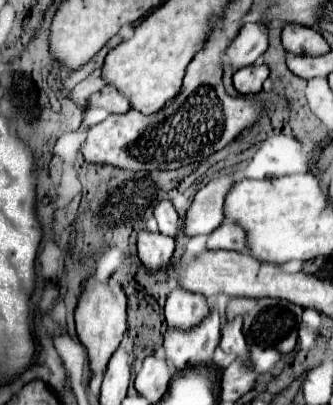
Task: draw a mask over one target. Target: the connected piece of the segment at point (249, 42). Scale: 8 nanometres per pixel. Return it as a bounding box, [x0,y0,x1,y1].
[225,23,269,69]

